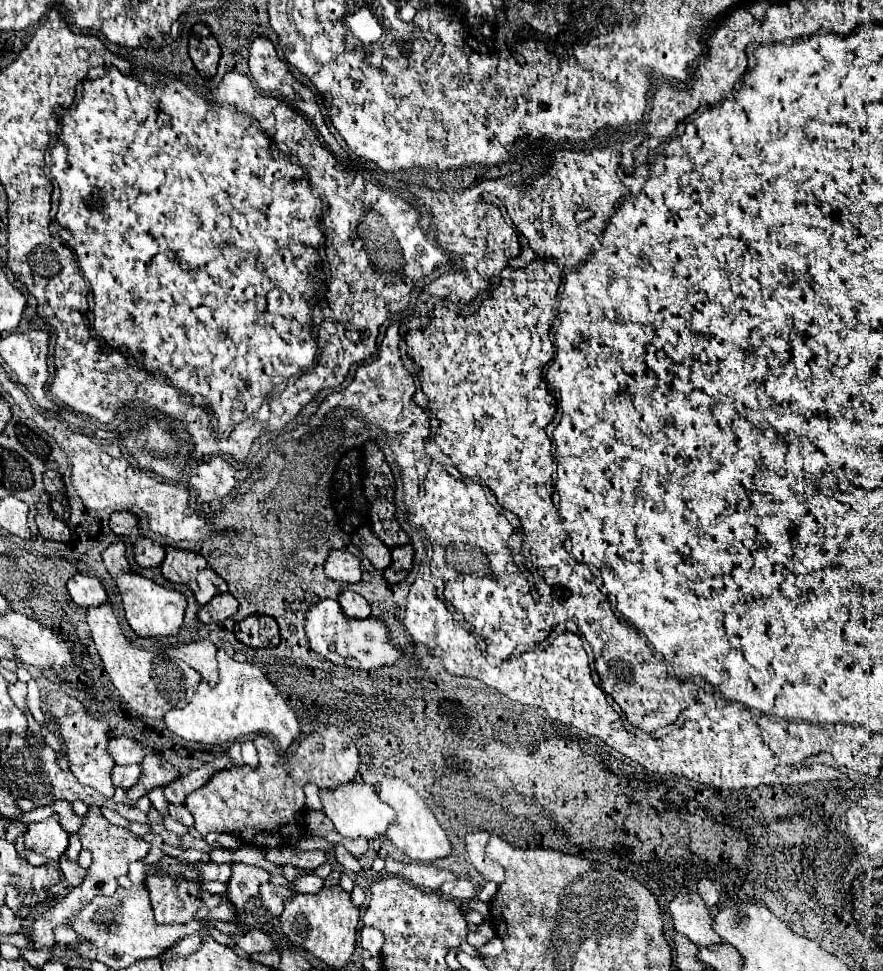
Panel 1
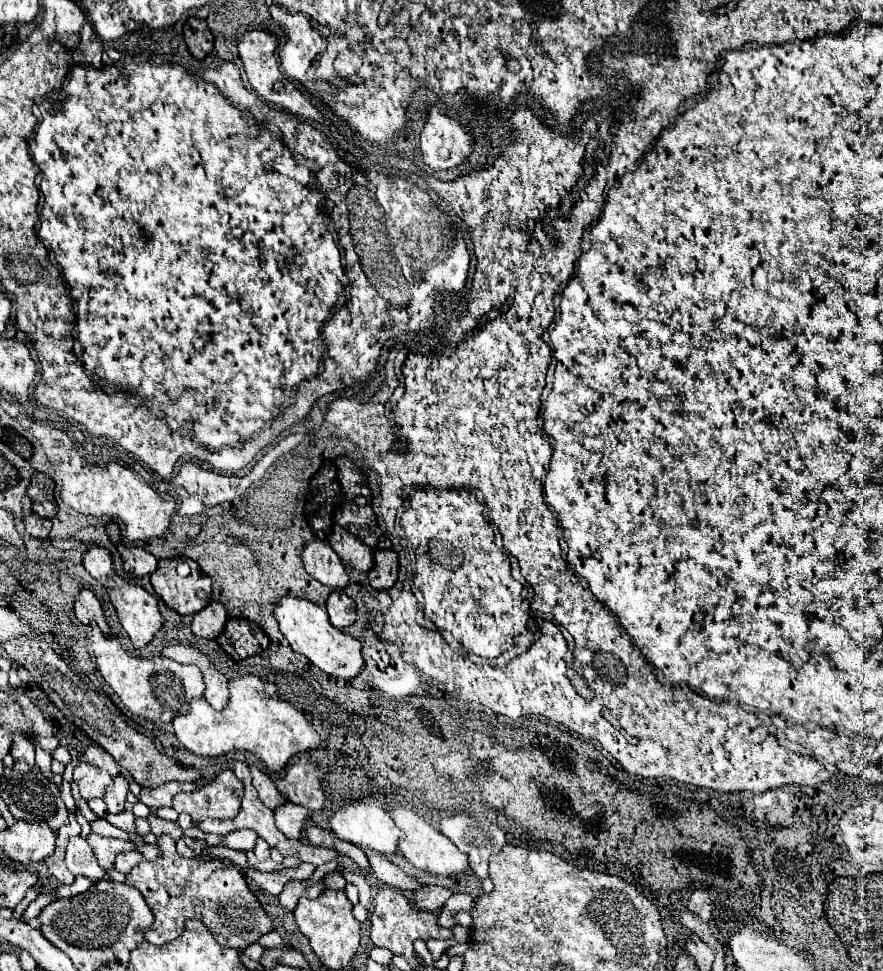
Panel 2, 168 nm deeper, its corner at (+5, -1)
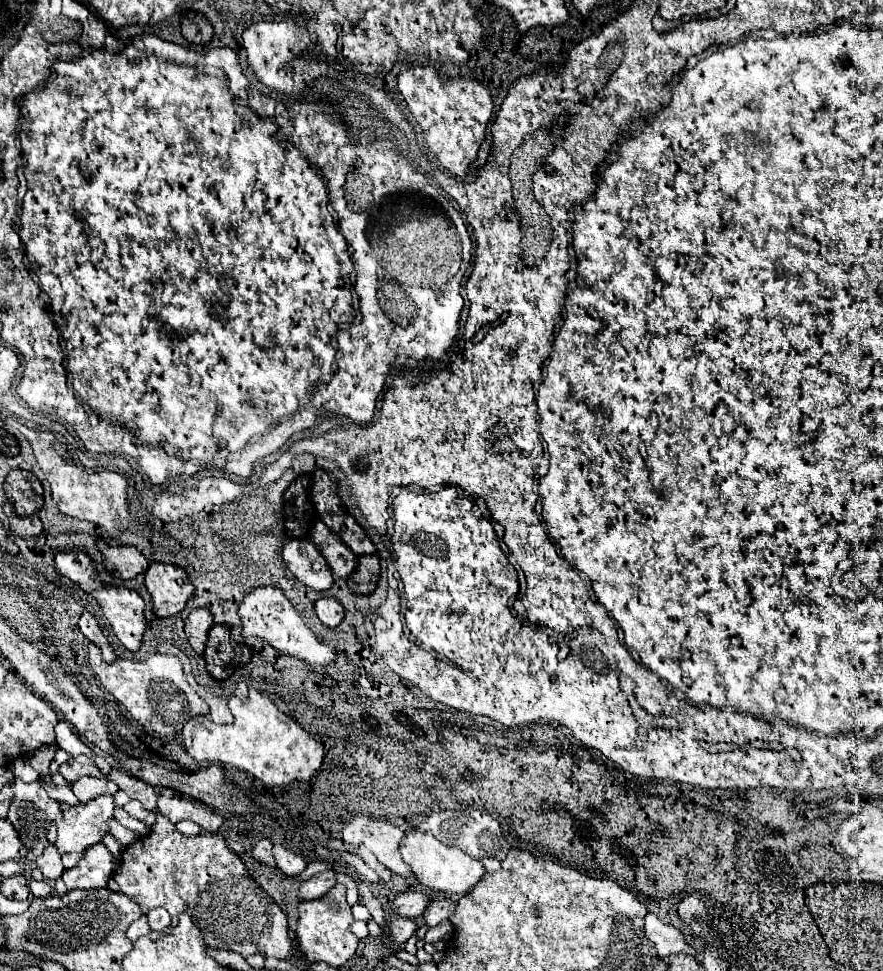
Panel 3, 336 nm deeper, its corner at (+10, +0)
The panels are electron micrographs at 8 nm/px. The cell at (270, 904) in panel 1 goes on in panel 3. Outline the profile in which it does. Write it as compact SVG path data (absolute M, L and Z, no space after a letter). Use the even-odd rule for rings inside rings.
M323 871L323 873L317 873L313 877L309 877L307 881L303 881L299 885L299 891L297 891L297 897L301 901L307 901L307 899L319 899L323 897L331 887L335 885L335 871Z

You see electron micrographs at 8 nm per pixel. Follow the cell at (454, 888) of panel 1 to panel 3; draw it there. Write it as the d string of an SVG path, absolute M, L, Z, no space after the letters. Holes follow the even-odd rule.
M407 891L407 893L401 893L393 899L393 911L401 917L407 917L407 919L415 919L415 917L421 917L423 911L427 909L427 905L431 903L431 897L421 893L421 891Z

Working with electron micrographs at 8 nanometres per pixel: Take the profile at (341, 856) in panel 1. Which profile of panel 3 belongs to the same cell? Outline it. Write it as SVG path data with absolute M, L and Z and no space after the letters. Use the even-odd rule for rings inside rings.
M273 845L273 857L277 867L287 875L299 875L307 867L307 861L301 855L285 849L283 845Z

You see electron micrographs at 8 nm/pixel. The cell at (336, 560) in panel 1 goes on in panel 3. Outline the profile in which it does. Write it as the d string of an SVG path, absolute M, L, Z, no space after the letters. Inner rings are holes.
M291 539L283 545L283 559L291 573L305 585L327 591L333 585L333 573L311 539Z

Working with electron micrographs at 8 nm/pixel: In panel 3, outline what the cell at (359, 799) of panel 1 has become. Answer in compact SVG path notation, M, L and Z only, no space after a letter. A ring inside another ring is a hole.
M359 815L343 825L341 835L343 835L345 843L365 845L395 875L411 873L409 865L403 863L401 855L399 855L399 843L405 837L405 833L403 833L403 829L391 825L389 821Z

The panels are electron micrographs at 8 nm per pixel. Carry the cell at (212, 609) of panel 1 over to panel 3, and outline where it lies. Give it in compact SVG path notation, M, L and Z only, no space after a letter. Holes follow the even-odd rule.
M195 609L185 621L185 635L191 647L201 655L207 643L209 629L213 625L213 613L209 609Z

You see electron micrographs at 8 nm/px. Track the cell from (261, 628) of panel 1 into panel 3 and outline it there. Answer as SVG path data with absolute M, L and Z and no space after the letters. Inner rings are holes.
M213 625L209 631L209 643L205 647L207 671L215 679L227 679L239 665L245 665L253 655L253 649L245 643L237 643L231 637L231 627Z

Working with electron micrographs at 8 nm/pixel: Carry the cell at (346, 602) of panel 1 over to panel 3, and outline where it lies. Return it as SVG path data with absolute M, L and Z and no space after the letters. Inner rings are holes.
M321 597L315 603L315 613L321 619L321 623L325 623L327 627L337 627L345 617L343 605L333 597Z

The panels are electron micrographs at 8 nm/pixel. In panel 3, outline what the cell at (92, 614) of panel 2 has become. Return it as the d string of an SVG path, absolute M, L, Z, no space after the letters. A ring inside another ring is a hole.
M83 611L81 619L79 619L79 629L81 629L81 633L83 633L89 641L93 641L93 643L103 651L103 659L105 659L107 663L111 663L111 661L115 659L113 647L109 645L109 641L105 639L105 635L103 635L101 629L99 629L95 617L93 617L89 611Z

